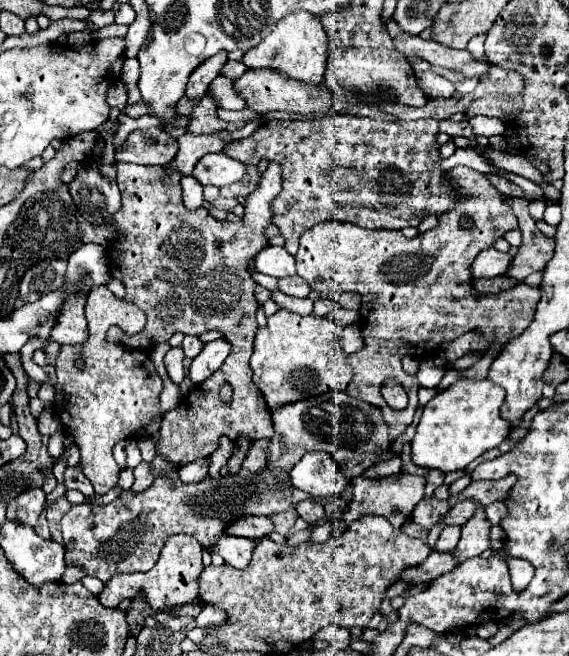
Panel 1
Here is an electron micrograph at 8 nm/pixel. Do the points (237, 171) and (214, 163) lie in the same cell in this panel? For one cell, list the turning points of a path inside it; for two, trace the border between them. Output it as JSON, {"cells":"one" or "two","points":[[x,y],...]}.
{"cells":"one","points":[[235,169]]}

